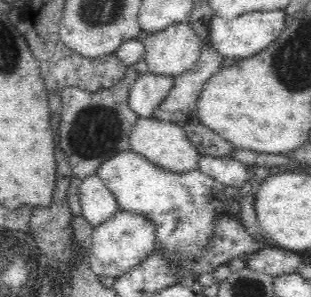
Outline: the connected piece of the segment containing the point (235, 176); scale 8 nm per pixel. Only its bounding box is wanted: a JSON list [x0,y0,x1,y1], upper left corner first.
[198,155,248,188]

